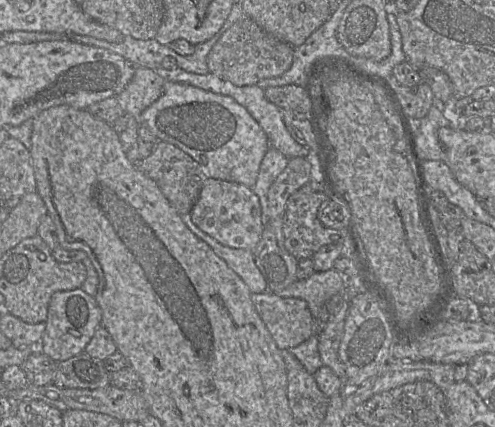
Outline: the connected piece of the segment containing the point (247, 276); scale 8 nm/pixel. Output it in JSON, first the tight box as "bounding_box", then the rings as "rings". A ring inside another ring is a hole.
{"bounding_box":[181,213,267,294],"rings":[[[191,213],[181,217],[191,232],[206,242],[215,254],[223,259],[228,267],[243,280],[251,293],[258,294],[267,290],[266,280],[257,267],[251,250],[224,246],[199,229],[192,222]]]}

